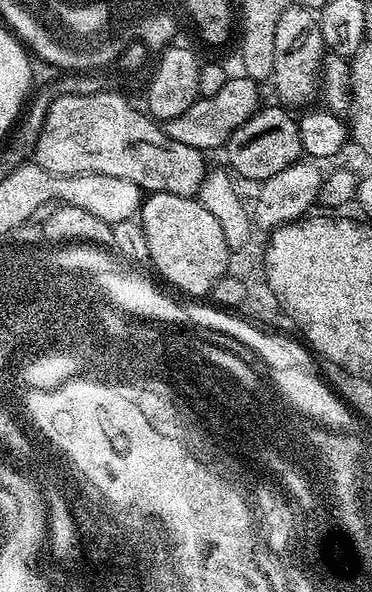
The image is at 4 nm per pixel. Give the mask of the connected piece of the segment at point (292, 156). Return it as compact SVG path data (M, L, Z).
M261 107L249 120L242 122L242 126L234 130L234 134L230 134L226 145L229 164L227 167L237 177L240 175L244 180L263 182L301 159L300 126L297 117L287 107L275 107Z

